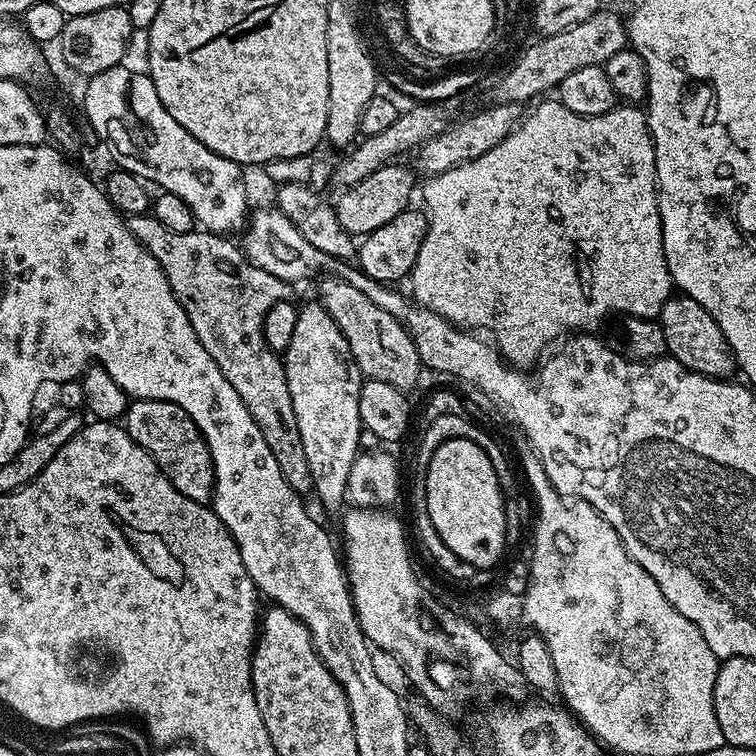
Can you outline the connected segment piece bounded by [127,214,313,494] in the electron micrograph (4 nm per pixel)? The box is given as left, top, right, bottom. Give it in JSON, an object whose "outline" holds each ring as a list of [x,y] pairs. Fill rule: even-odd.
{"outline":[[[151,214],[127,217],[128,228],[142,242],[144,248],[158,258],[174,294],[184,305],[190,318],[190,326],[194,326],[194,334],[198,334],[198,342],[218,362],[218,370],[238,390],[238,398],[250,410],[250,418],[262,430],[262,438],[266,438],[266,446],[270,446],[270,454],[274,454],[274,462],[278,462],[278,470],[282,470],[282,478],[286,478],[289,486],[301,494],[313,491],[310,466],[306,463],[306,450],[302,450],[302,434],[298,434],[298,418],[294,418],[294,406],[290,402],[290,386],[286,386],[283,359],[273,352],[262,334],[262,322],[266,310],[274,306],[274,302],[289,299],[289,281],[274,278],[274,274],[266,274],[258,266],[254,266],[239,247],[231,244],[231,239],[214,232],[193,230],[186,234],[178,234],[174,230],[166,230],[162,222]]]}

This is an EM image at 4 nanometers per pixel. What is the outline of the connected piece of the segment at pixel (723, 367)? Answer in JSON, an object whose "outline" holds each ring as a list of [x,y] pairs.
{"outline":[[[674,294],[662,306],[658,317],[662,330],[666,334],[668,356],[682,362],[690,370],[703,376],[711,376],[713,380],[727,380],[737,371],[736,359],[731,346],[726,342],[718,322],[694,302],[694,298],[683,294]]]}

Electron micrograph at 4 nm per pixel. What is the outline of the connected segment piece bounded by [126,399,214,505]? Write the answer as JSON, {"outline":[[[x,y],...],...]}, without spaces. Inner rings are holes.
{"outline":[[[133,399],[126,413],[126,427],[130,438],[134,438],[134,442],[138,442],[142,450],[150,453],[168,481],[179,492],[199,504],[207,505],[211,501],[214,484],[212,455],[204,441],[203,432],[198,431],[182,406],[168,400]]]}

